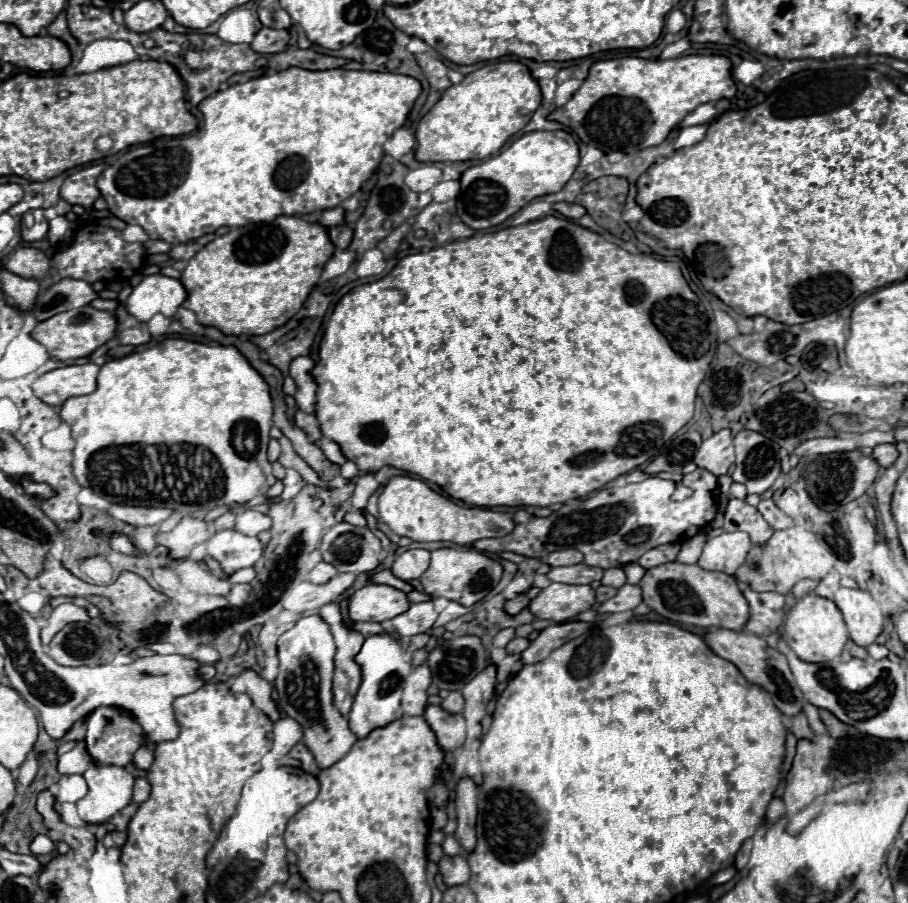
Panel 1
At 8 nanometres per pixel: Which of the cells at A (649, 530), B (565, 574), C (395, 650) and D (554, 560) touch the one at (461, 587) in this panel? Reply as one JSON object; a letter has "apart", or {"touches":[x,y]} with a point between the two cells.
{"A":{"touches":[479,551]},"B":"apart","C":"apart","D":"apart"}

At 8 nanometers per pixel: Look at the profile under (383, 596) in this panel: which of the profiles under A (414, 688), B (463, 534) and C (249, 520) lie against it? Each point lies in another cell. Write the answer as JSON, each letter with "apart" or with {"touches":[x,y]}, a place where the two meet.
{"A":"apart","B":"apart","C":"apart"}

